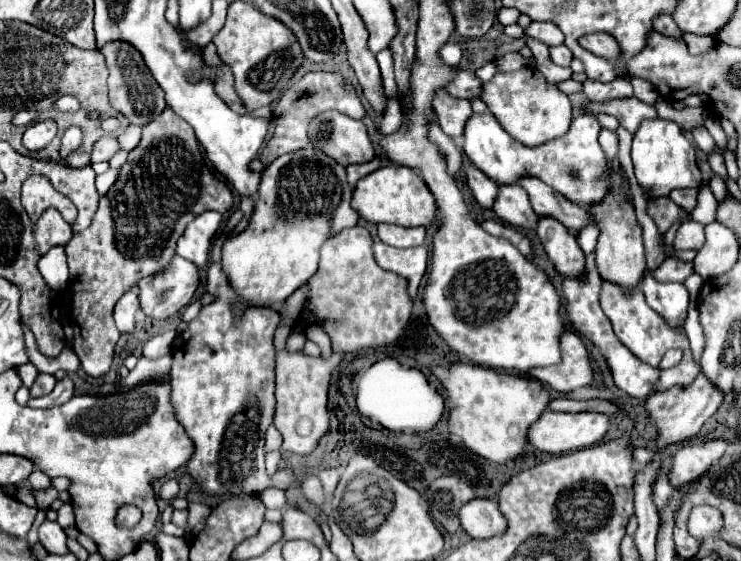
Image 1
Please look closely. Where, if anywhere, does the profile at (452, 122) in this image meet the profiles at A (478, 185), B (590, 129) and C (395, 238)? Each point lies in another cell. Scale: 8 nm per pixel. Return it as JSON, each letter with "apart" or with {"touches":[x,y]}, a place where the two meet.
{"A":"apart","B":{"touches":[465,125]},"C":"apart"}

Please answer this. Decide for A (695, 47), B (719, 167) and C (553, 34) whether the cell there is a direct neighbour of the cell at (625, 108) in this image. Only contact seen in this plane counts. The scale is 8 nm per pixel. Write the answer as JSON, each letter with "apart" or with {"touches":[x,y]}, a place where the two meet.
{"A":"apart","B":"apart","C":"apart"}

